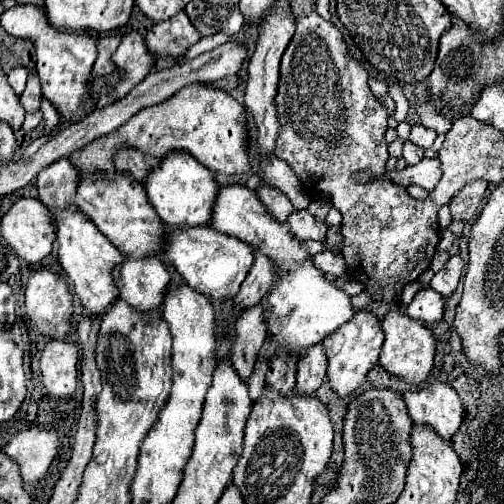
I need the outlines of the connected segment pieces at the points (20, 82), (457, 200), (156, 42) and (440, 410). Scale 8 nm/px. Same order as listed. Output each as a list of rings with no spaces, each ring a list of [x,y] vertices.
[[[22,66],[9,71],[8,82],[10,82],[10,86],[14,88],[16,94],[22,94],[22,90],[26,88],[26,78],[28,78],[28,70],[22,68]]]
[[[474,180],[474,182],[466,184],[448,204],[452,220],[470,222],[480,208],[480,200],[482,200],[486,186],[488,186],[488,182],[484,182],[484,180]]]
[[[182,10],[168,22],[154,24],[146,34],[146,46],[148,52],[156,56],[156,60],[164,56],[172,56],[174,60],[178,60],[200,38],[202,34],[198,34],[198,30],[190,24],[186,12]]]
[[[438,380],[426,388],[418,388],[418,392],[404,394],[404,402],[414,424],[436,430],[444,440],[450,440],[458,432],[464,418],[462,402],[456,392]]]

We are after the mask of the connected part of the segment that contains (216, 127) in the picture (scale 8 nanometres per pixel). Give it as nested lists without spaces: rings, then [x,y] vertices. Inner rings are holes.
[[[190,84],[166,102],[140,110],[130,118],[130,122],[126,122],[126,126],[120,126],[114,134],[106,134],[106,138],[98,138],[98,142],[90,142],[90,146],[84,146],[78,154],[70,154],[68,160],[78,174],[110,174],[116,172],[114,150],[118,150],[118,146],[134,146],[158,160],[170,152],[184,150],[212,172],[240,176],[250,170],[246,138],[246,108],[240,102],[236,102],[228,92],[214,90],[206,84]]]

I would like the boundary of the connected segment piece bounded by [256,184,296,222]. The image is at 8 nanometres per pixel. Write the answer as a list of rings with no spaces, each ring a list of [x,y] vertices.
[[[262,184],[258,188],[258,198],[262,200],[262,204],[266,206],[266,210],[278,220],[278,222],[286,222],[286,218],[296,212],[296,208],[290,204],[290,200],[276,188],[270,188],[266,184]]]

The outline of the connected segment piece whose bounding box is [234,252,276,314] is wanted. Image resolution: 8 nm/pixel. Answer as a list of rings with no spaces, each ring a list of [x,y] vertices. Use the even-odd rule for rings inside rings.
[[[254,252],[254,266],[250,268],[246,280],[242,282],[240,292],[234,296],[236,314],[256,306],[262,300],[262,296],[268,292],[274,280],[276,280],[276,272],[272,262],[264,254]]]

